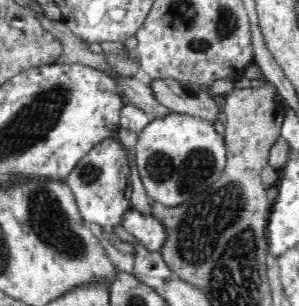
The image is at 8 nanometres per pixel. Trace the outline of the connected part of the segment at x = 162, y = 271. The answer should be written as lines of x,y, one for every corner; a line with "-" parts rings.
141,244
135,246
135,249
137,254
133,256
133,260
137,266
135,270
137,277
144,279
144,276
148,274
149,285
155,287
163,284
167,278
175,276
159,251
148,250

